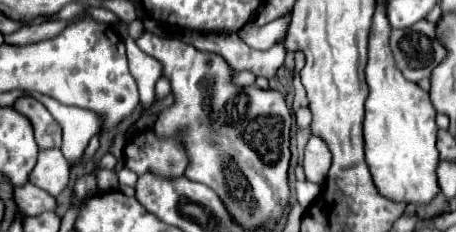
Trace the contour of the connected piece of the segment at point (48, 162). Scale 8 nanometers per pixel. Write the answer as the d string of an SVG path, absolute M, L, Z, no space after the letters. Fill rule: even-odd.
M52 148L38 154L38 164L30 174L30 182L50 192L52 196L58 196L68 186L68 174L70 168L62 152L58 148Z

